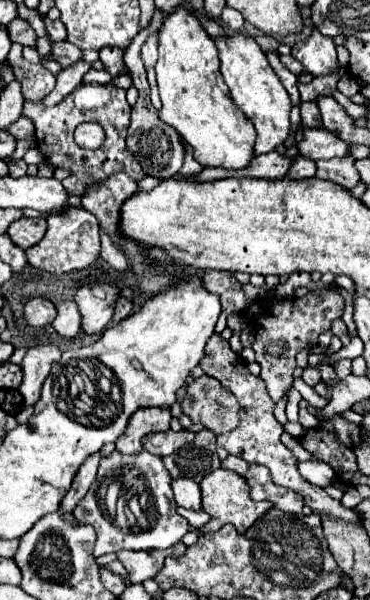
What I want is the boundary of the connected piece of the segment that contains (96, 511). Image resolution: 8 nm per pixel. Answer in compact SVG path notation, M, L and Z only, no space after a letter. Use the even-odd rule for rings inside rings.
M114 450L110 456L104 456L98 466L96 482L90 486L88 494L74 508L74 516L82 524L90 524L96 530L98 538L94 544L94 556L102 556L106 552L120 552L120 550L164 550L178 544L182 536L190 530L190 524L176 512L176 502L172 496L170 482L172 478L164 468L162 460L146 450L136 454L120 454L118 450ZM108 476L118 478L122 484L122 492L118 498L120 508L114 516L106 512L102 498L98 496L98 488L106 482ZM142 490L144 490L144 496L142 496Z

